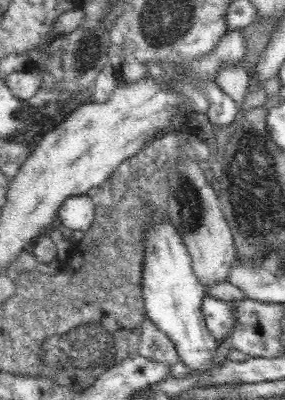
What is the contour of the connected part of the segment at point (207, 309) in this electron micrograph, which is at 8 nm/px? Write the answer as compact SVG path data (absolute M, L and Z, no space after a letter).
M206 296L200 306L200 315L204 319L210 337L221 341L228 334L232 326L229 303Z

